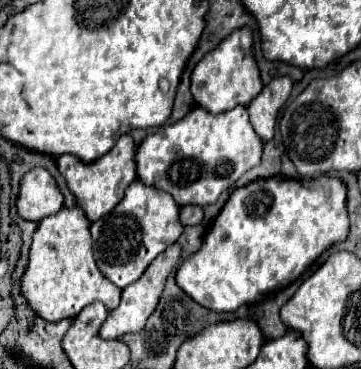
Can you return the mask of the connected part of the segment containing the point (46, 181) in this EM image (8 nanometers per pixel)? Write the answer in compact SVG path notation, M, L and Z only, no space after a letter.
M34 168L20 180L20 192L16 200L16 212L20 218L40 222L56 214L64 204L56 182L44 168Z

